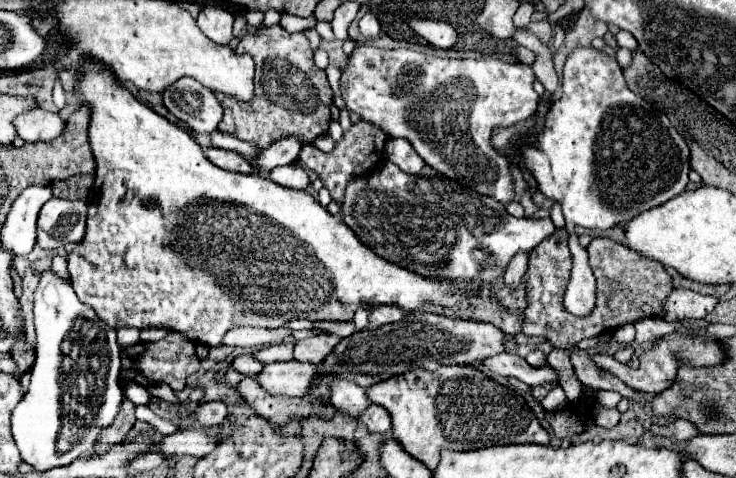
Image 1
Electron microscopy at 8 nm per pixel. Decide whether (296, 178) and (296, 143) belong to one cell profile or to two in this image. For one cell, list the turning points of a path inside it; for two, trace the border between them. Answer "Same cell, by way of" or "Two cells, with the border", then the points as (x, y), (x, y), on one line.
Two cells, with the border (270, 172), (274, 168), (277, 168), (278, 166), (291, 164), (292, 162), (298, 160)

